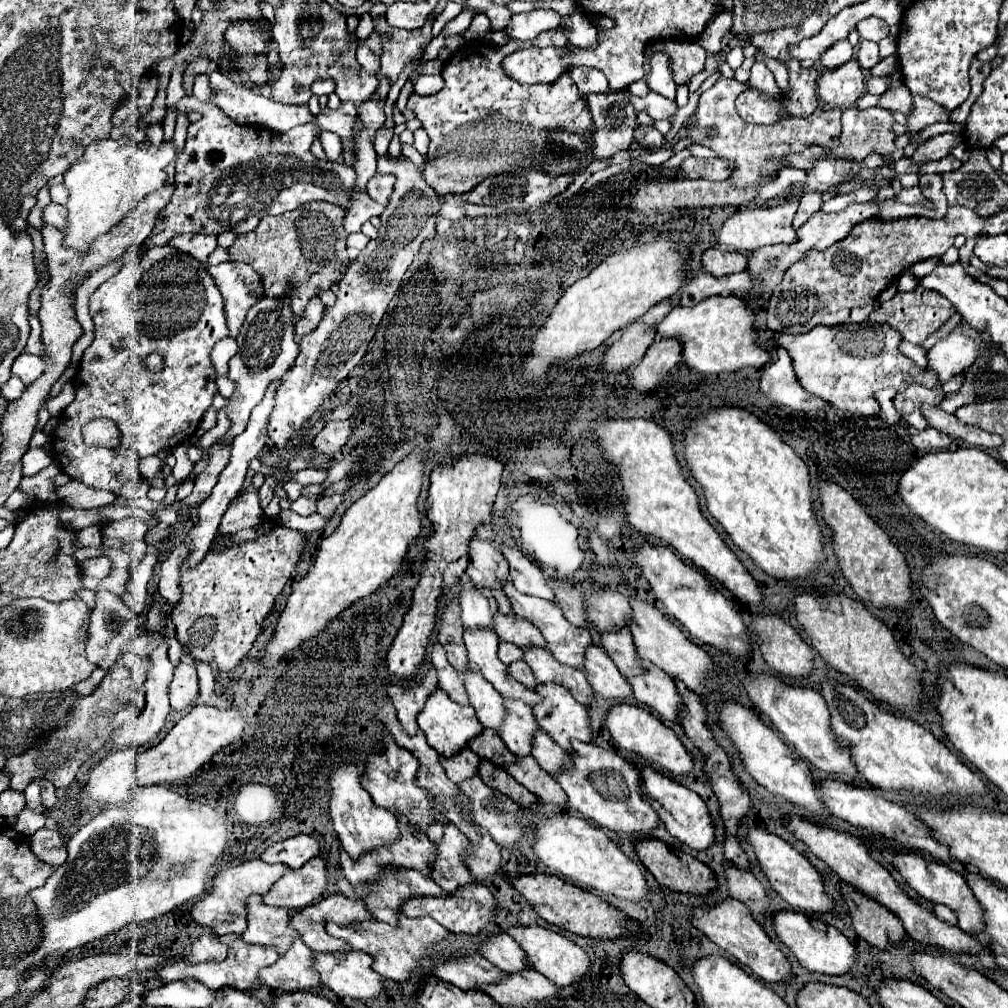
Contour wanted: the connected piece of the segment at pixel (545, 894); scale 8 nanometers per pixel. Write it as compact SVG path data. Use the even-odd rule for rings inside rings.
M531 873L531 875L511 875L509 881L513 889L517 889L531 903L531 907L535 909L535 913L539 913L541 919L545 919L551 925L563 927L571 933L577 933L583 937L595 937L595 939L613 939L619 935L627 935L629 931L637 931L637 925L625 919L625 915L615 907L611 907L607 901L571 883L565 883L559 877Z

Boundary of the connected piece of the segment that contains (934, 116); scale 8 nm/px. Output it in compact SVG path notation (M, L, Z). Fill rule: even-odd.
M913 95L913 111L907 117L907 123L905 123L907 131L905 133L917 133L935 121L949 121L949 111L931 99L925 99L921 95Z

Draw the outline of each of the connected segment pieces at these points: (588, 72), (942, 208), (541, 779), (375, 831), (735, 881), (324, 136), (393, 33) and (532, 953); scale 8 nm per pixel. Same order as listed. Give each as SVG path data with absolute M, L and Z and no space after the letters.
M575 67L571 71L571 79L583 97L589 93L609 93L611 91L605 75L593 67Z
M923 175L921 177L921 193L925 199L933 201L933 207L937 207L937 217L929 217L929 219L941 219L947 213L947 199L941 191L943 183L941 183L941 175Z
M531 755L517 757L517 761L511 763L511 767L507 767L505 771L523 787L527 787L533 795L537 795L541 801L561 805L563 809L567 809L565 791L559 787L559 783L551 775L547 775L547 771L539 767L539 763L535 763L535 757Z
M351 761L341 763L341 765L333 765L331 773L329 773L329 793L331 793L331 801L329 801L329 811L331 811L331 821L333 827L339 835L339 841L343 845L343 849L357 859L361 853L371 851L383 843L393 843L399 839L399 829L397 829L397 819L395 815L391 815L391 811L377 807L371 799L371 795L361 787L359 781L359 767Z
M727 865L725 867L725 877L727 877L729 897L733 897L733 899L737 899L741 903L767 899L763 885L749 871L739 871L739 869Z
M331 132L321 133L319 140L329 161L334 162L341 155L341 139Z
M375 3L369 11L373 17L374 31L383 35L383 53L381 53L381 71L379 75L387 75L391 83L395 83L397 75L403 71L405 63L420 55L420 51L433 38L432 22L418 29L405 30L387 24L385 14L387 6Z
M509 927L507 933L525 951L527 967L539 971L549 981L553 981L557 987L567 987L567 985L571 985L573 981L577 981L579 977L583 977L589 971L587 953L581 947L577 947L573 941L569 941L567 937L563 937L555 931L549 931L549 929L543 929L543 927Z

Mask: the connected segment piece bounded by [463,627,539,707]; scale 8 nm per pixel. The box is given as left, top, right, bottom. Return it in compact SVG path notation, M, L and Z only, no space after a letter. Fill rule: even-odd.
M463 629L463 641L467 647L467 657L473 665L479 667L483 677L499 691L501 697L517 697L527 705L539 703L539 695L535 691L523 687L519 681L515 681L509 673L507 667L499 661L497 657L497 643L499 637L491 629Z

